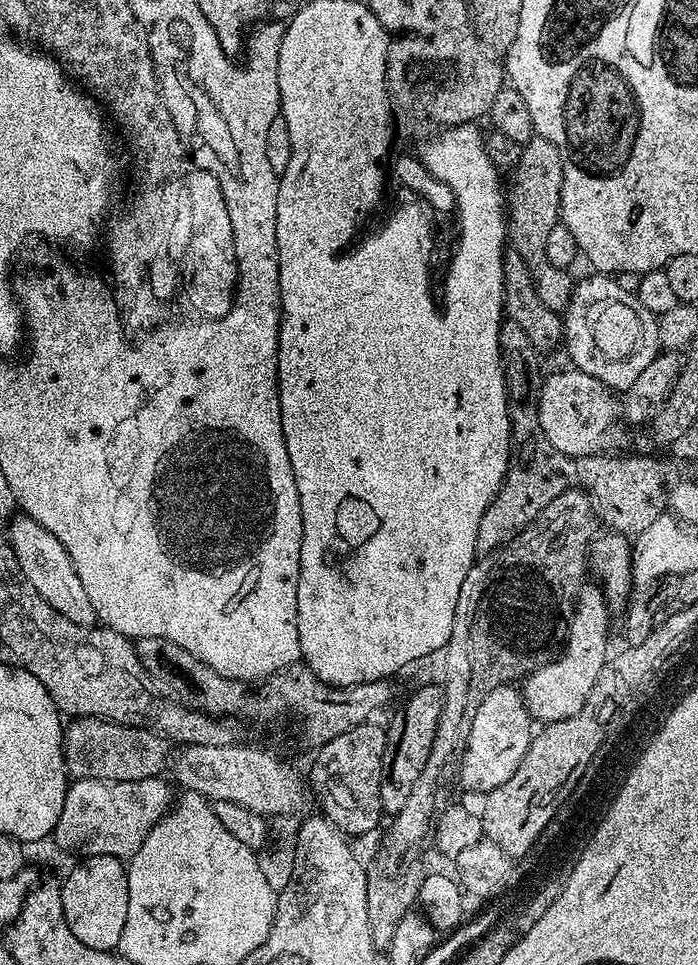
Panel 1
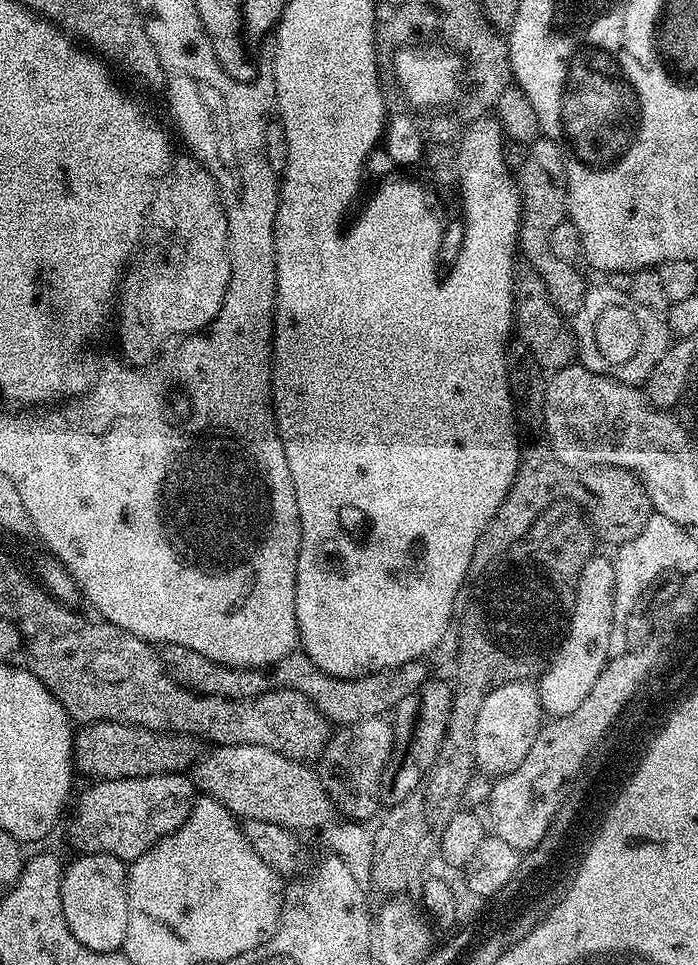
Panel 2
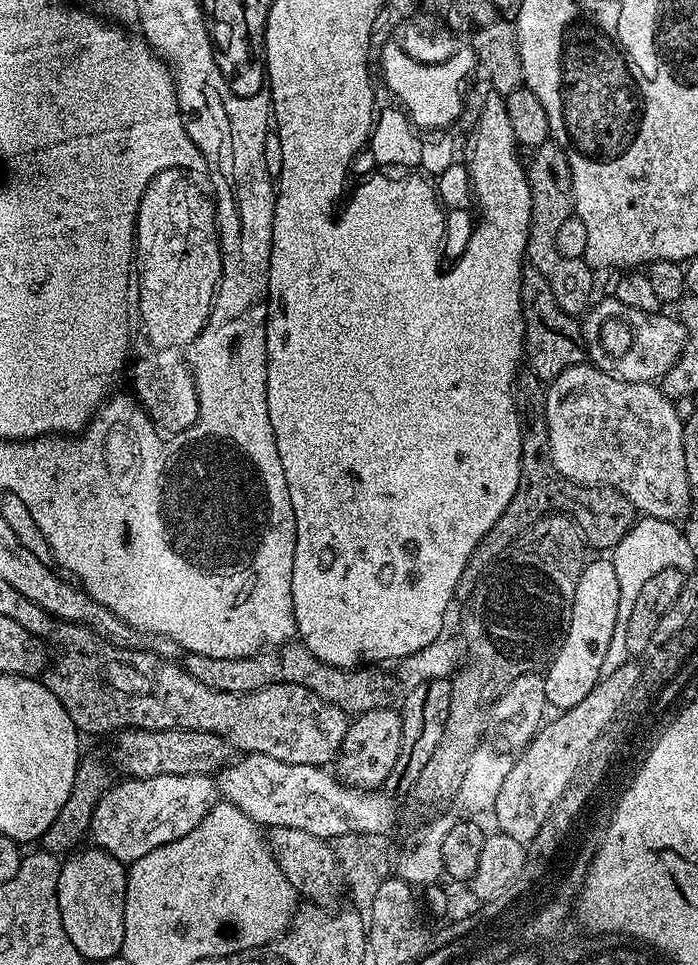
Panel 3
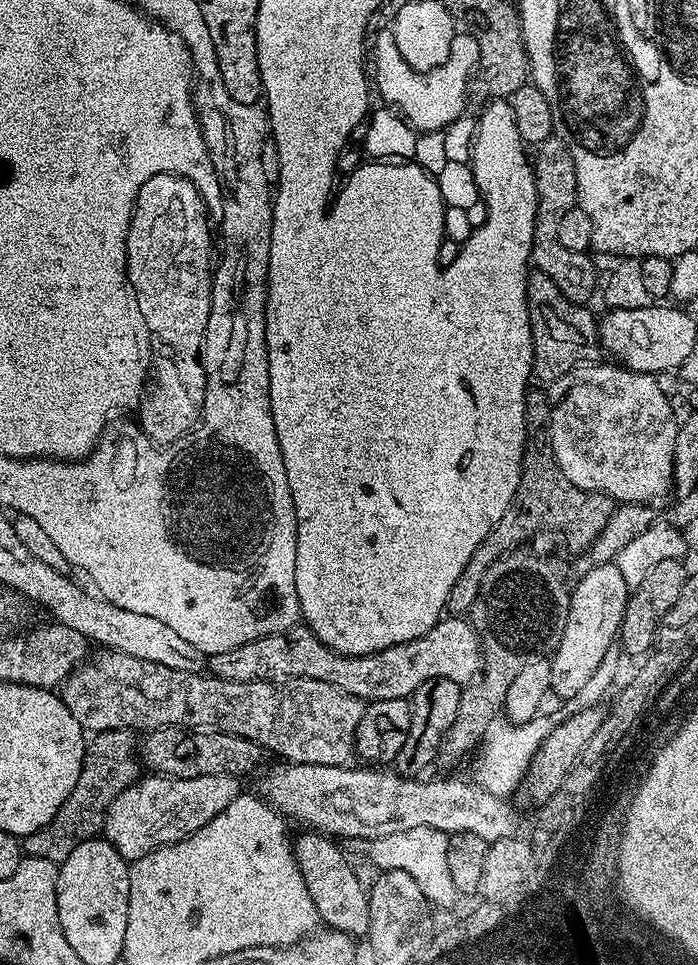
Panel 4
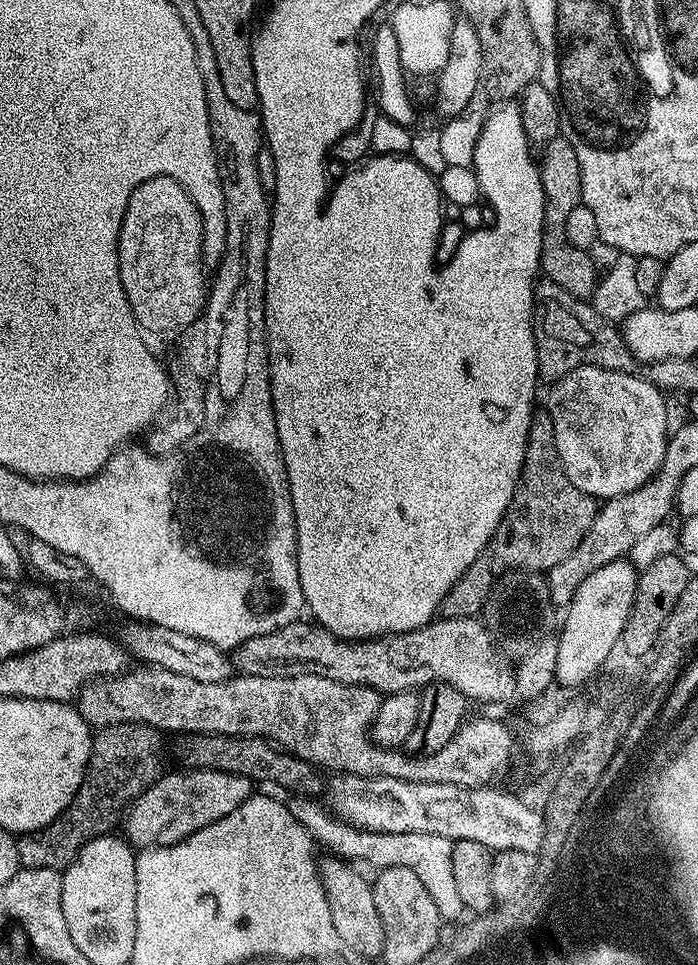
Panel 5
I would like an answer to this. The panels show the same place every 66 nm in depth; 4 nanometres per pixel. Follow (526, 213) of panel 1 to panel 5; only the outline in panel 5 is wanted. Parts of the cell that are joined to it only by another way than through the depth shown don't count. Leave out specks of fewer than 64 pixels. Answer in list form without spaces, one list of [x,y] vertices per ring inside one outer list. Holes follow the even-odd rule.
[[[564,136],[554,137],[549,144],[543,145],[544,157],[539,157],[540,181],[544,191],[544,241],[540,251],[540,272],[552,280],[562,290],[581,298],[591,297],[596,289],[598,271],[589,253],[583,248],[575,248],[568,244],[564,233],[564,223],[570,210],[582,203],[582,170],[578,166],[578,154],[574,154],[574,146],[566,142]]]

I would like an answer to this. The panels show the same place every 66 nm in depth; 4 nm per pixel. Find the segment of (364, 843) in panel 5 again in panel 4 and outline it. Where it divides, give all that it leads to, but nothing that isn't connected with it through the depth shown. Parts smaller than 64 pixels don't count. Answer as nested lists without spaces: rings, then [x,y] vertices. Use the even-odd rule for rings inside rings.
[[[428,826],[399,831],[397,834],[387,835],[386,838],[369,841],[370,860],[378,866],[379,871],[405,870],[418,882],[418,888],[422,890],[428,902],[441,910],[451,906],[459,894],[451,881],[450,870],[447,869],[448,838],[449,833]]]

